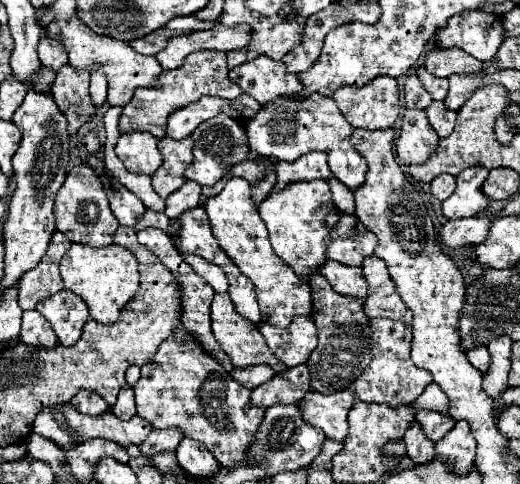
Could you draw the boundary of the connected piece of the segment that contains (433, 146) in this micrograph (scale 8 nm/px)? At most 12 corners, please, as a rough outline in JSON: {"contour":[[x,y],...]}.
{"contour":[[405,110],[395,140],[403,164],[423,164],[439,136],[425,112]]}

